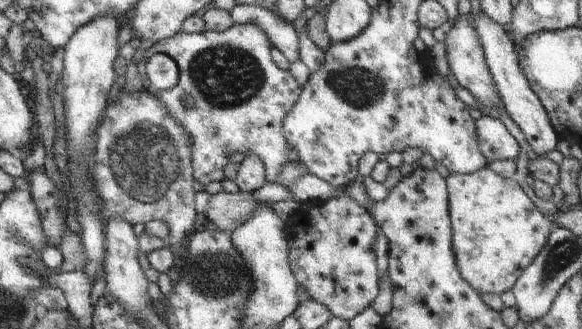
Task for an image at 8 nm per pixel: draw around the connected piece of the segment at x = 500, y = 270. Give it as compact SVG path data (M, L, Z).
M489 166L476 172L448 174L452 250L462 278L476 292L501 295L532 264L548 242L554 224L536 207L514 179L496 174Z

